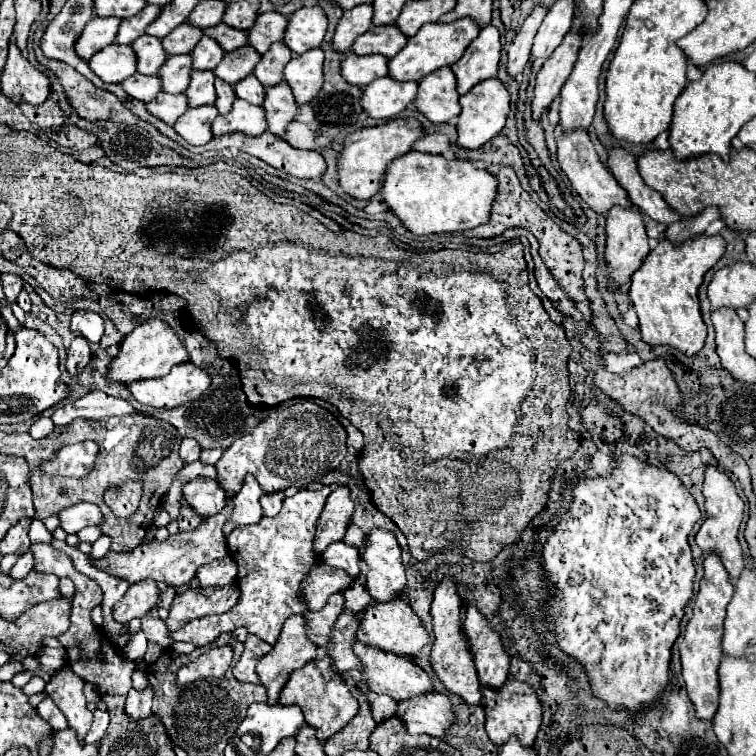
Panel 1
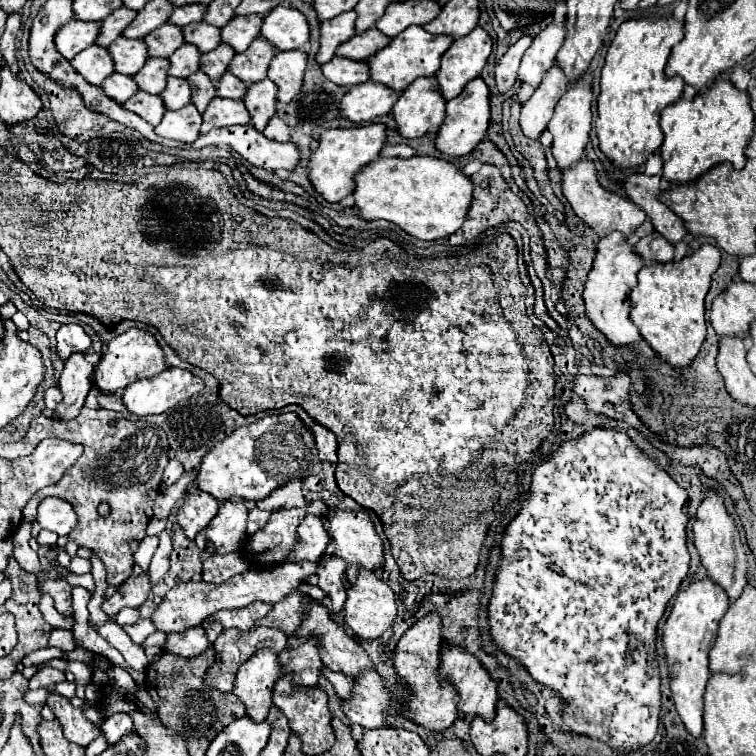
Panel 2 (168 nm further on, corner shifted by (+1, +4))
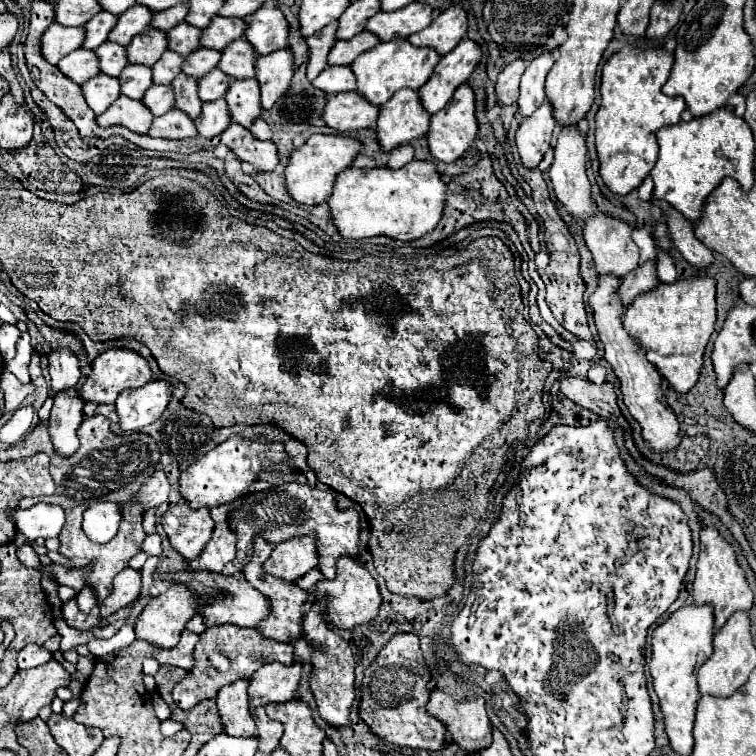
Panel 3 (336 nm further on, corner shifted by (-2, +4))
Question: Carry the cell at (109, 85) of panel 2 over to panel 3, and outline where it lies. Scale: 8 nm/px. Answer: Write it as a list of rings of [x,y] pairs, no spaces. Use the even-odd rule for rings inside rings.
[[[97,74],[97,78],[91,78],[81,86],[81,90],[83,90],[85,102],[95,114],[101,114],[105,108],[109,108],[111,102],[115,102],[121,94],[119,80],[105,74]]]

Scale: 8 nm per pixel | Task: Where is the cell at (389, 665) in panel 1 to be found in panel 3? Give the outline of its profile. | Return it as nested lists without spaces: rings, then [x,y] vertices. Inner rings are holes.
[[[257,538],[257,540],[255,540],[253,558],[251,558],[251,562],[249,562],[247,566],[243,566],[241,572],[243,572],[245,580],[249,580],[249,584],[251,584],[253,588],[257,588],[261,594],[265,594],[265,598],[269,598],[269,604],[273,606],[269,618],[265,618],[265,622],[261,622],[261,626],[255,626],[255,630],[261,632],[261,636],[271,638],[271,640],[277,640],[277,642],[291,642],[291,638],[301,638],[301,636],[303,636],[303,628],[301,628],[301,624],[303,624],[301,606],[303,606],[305,600],[307,600],[307,592],[303,592],[303,590],[301,590],[297,584],[293,584],[293,582],[285,582],[285,580],[281,580],[281,578],[275,578],[275,576],[265,574],[263,562],[269,558],[271,550],[273,550],[273,548],[271,548],[265,540]]]

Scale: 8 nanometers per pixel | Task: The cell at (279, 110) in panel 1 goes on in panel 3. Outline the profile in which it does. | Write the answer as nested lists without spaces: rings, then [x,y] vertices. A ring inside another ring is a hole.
[[[243,78],[229,82],[229,90],[225,92],[225,102],[229,106],[231,120],[245,128],[251,128],[253,120],[261,112],[261,96],[257,80]]]

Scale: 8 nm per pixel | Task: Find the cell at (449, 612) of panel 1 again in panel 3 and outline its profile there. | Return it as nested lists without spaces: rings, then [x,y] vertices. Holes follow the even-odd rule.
[[[395,634],[365,670],[363,680],[357,684],[359,718],[367,724],[369,732],[399,748],[429,752],[439,750],[439,746],[445,742],[445,726],[427,714],[425,706],[429,700],[429,678],[431,674],[419,650],[417,636]]]

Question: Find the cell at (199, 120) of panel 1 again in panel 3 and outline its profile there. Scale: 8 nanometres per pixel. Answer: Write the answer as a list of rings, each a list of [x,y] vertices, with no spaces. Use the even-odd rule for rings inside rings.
[[[173,108],[167,114],[153,118],[151,128],[147,132],[153,138],[167,138],[167,140],[183,140],[183,138],[193,138],[197,136],[197,128],[193,120],[187,118],[181,110]]]

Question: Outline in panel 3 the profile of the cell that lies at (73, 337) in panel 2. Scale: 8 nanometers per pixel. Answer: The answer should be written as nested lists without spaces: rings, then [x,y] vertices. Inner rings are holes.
[[[67,350],[49,354],[49,376],[51,376],[53,394],[75,388],[81,382],[81,370],[75,354]]]

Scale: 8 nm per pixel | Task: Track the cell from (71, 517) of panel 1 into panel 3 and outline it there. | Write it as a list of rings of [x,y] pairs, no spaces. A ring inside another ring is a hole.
[[[41,502],[29,510],[9,510],[9,520],[15,522],[15,528],[29,540],[55,538],[65,524],[65,512],[61,506]]]

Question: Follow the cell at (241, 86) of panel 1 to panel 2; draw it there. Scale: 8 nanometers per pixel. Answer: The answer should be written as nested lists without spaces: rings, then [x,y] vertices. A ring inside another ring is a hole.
[[[226,72],[226,74],[218,80],[216,88],[218,88],[218,96],[222,96],[222,98],[242,100],[244,94],[246,94],[246,84],[244,84],[240,78],[234,78],[234,74],[230,74],[230,72]]]

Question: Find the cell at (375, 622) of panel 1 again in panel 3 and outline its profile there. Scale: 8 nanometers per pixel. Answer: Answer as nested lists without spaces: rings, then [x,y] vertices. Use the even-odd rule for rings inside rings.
[[[337,558],[337,578],[317,582],[317,586],[313,586],[313,590],[309,590],[309,594],[315,600],[323,600],[323,598],[329,600],[325,614],[327,614],[329,622],[339,628],[355,628],[359,624],[371,622],[377,616],[379,606],[381,606],[381,594],[379,594],[377,582],[353,558]]]

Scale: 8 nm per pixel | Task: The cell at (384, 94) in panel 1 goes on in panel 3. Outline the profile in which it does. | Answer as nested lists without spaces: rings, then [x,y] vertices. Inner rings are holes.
[[[341,92],[327,100],[321,118],[325,126],[345,134],[361,128],[373,128],[377,110],[377,106],[363,100],[357,92]]]

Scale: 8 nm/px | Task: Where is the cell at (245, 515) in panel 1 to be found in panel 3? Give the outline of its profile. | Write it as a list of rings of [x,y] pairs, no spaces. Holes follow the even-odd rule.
[[[217,524],[211,540],[199,556],[199,568],[207,572],[221,572],[223,566],[235,558],[235,544],[235,534],[227,528],[227,524]]]

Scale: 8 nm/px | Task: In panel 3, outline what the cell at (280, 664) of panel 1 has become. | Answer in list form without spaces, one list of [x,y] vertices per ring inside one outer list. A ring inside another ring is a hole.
[[[237,680],[231,686],[223,686],[217,692],[217,712],[223,724],[223,732],[237,738],[249,738],[257,732],[255,720],[249,714],[247,698],[249,680]]]

